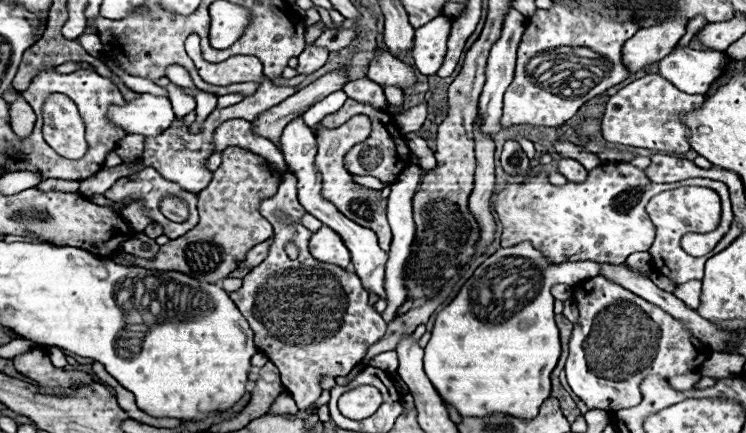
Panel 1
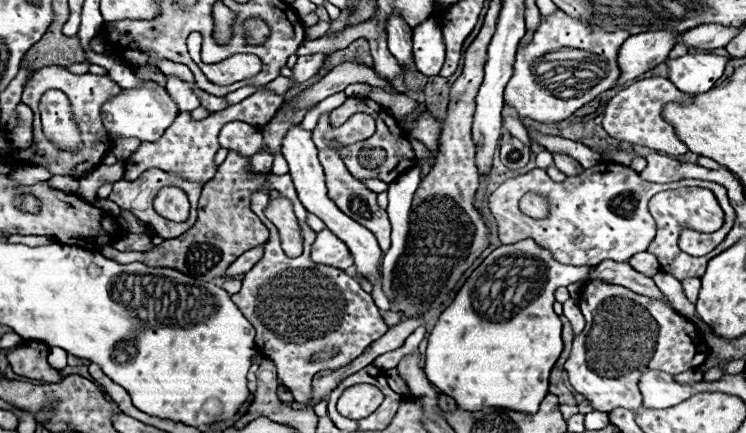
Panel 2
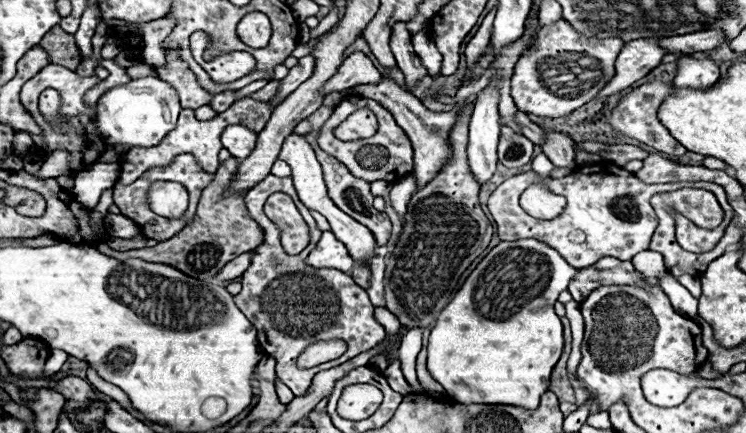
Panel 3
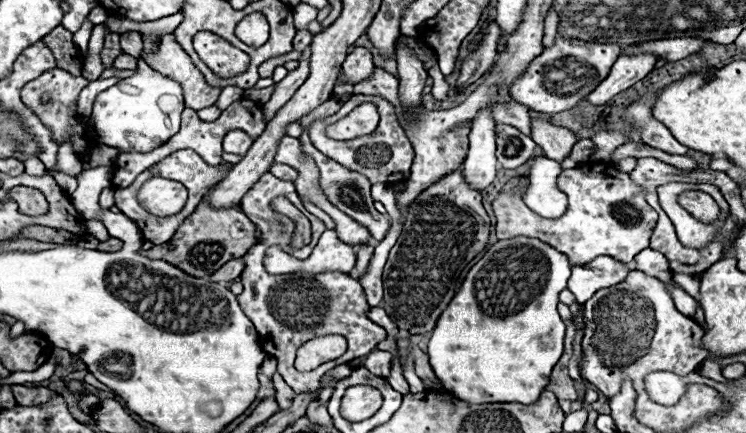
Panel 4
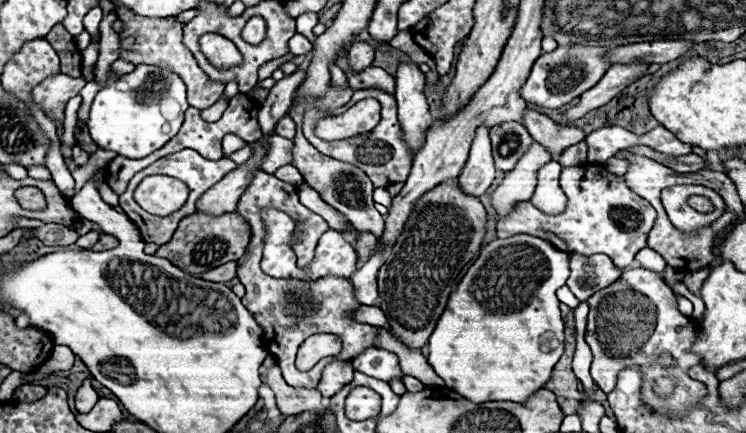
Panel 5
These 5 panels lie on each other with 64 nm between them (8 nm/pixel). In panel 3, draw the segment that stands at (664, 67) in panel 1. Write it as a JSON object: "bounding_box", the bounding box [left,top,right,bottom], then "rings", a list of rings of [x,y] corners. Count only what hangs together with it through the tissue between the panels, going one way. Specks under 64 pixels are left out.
{"bounding_box":[674,56,720,88],"rings":[[[682,56],[678,60],[678,74],[674,86],[678,88],[708,88],[720,78],[718,64],[712,60],[696,60],[692,56]]]}

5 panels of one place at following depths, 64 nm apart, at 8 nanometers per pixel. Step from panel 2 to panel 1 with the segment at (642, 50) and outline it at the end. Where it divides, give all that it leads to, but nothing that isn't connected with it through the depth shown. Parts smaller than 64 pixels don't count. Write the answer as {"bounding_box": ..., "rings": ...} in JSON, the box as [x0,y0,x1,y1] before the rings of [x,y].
{"bounding_box":[622,16,686,74],"rings":[[[672,16],[662,24],[638,30],[622,46],[622,62],[630,74],[660,62],[674,50],[678,40],[686,34],[686,24],[680,16]]]}

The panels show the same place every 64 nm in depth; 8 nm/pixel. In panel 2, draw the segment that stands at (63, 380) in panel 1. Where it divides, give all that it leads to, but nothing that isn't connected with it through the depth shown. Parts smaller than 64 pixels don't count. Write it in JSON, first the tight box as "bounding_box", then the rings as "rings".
{"bounding_box":[6,340,62,384],"rings":[[[36,340],[22,342],[18,348],[14,348],[6,354],[14,374],[34,378],[34,380],[44,380],[48,384],[60,382],[62,376],[58,374],[58,370],[48,366],[46,356],[48,356],[48,346],[42,342],[36,342]]]}

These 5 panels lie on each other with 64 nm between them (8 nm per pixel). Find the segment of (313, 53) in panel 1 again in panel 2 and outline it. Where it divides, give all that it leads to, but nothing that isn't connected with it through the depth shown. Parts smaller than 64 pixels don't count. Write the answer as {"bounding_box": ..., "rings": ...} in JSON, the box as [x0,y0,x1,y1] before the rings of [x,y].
{"bounding_box":[290,52,324,88],"rings":[[[320,52],[310,54],[310,56],[300,56],[296,66],[292,68],[292,76],[290,76],[292,88],[296,88],[302,82],[306,82],[308,78],[312,78],[322,68],[322,64],[324,64],[324,54],[320,54]]]}

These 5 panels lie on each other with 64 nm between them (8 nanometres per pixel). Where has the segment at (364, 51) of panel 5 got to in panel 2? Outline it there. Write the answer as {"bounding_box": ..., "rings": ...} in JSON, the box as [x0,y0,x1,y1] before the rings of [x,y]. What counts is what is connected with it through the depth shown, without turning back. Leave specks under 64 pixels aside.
{"bounding_box":[292,58,392,108],"rings":[[[352,58],[348,62],[338,64],[336,68],[332,68],[318,84],[314,84],[312,88],[308,88],[300,98],[296,98],[292,102],[292,108],[306,108],[312,102],[320,102],[326,96],[332,96],[336,92],[342,92],[346,86],[350,84],[370,84],[370,86],[386,88],[392,90],[391,84],[388,80],[380,78],[374,68],[366,66],[364,62],[360,62],[358,58]]]}

